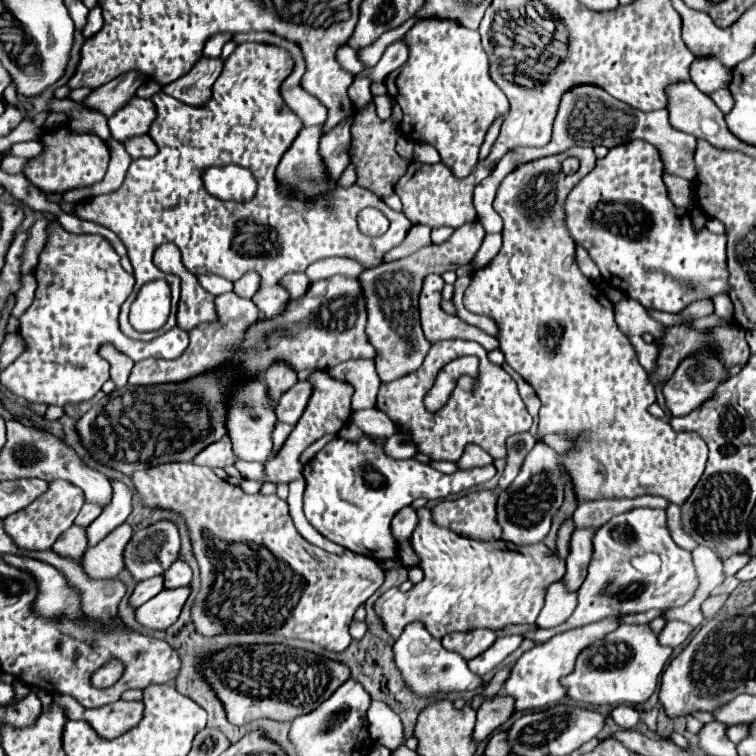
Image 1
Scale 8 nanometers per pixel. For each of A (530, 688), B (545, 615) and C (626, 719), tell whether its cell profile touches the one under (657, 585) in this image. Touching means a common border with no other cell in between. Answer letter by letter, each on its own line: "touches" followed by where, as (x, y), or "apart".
A: touches (580, 626)
B: touches (564, 620)
C: apart

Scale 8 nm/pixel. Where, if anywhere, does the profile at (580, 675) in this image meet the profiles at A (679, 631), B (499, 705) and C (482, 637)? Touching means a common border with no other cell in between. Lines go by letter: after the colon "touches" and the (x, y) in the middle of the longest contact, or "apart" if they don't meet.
A: touches (663, 644)
B: apart
C: apart

